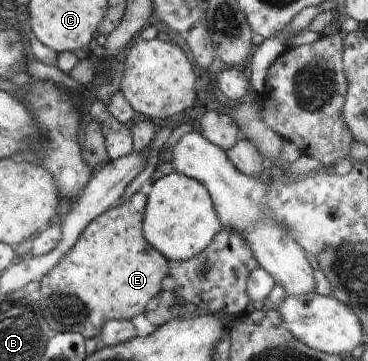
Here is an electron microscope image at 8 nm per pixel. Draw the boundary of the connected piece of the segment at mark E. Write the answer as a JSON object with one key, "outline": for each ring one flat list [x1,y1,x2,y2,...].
{"outline":[[138,191,123,204,102,212,83,229,77,242,59,260,59,264,39,280,36,299,41,304,47,324,55,332,74,332,85,339,95,338,109,320,131,320,137,314,145,314,149,300,161,293,163,279,171,271,172,262,145,240,142,229,145,207,146,195]]}

